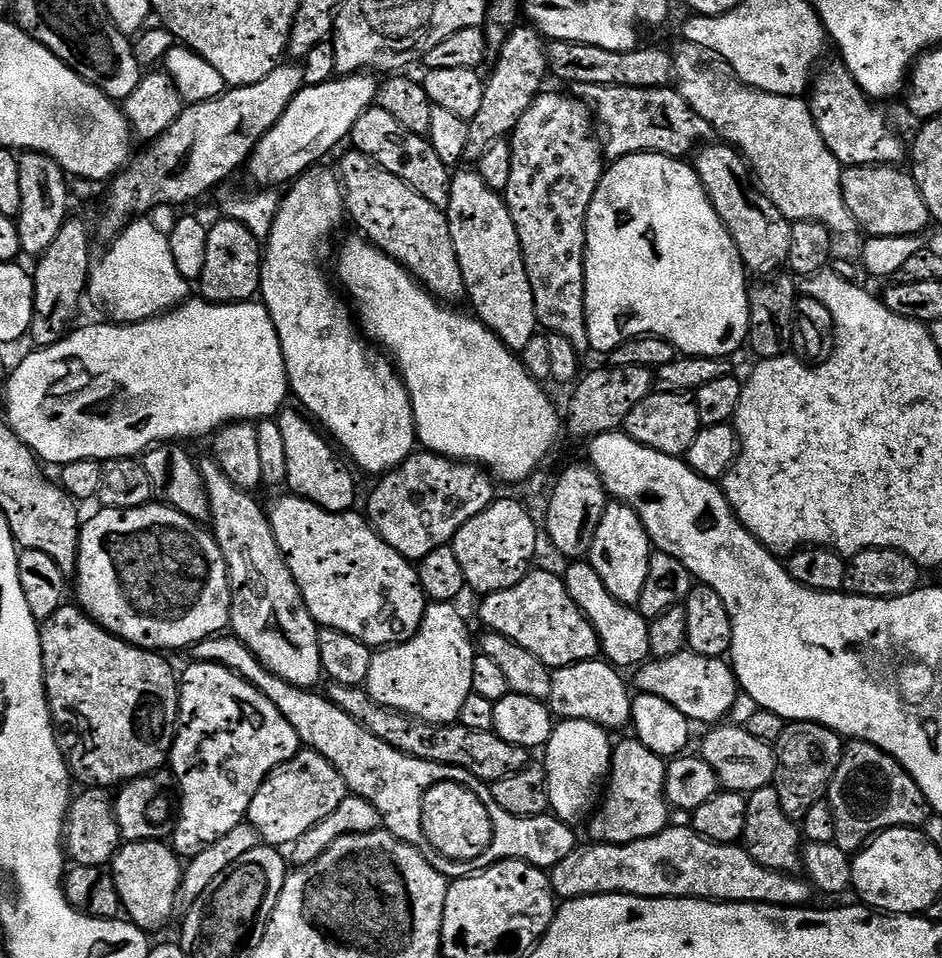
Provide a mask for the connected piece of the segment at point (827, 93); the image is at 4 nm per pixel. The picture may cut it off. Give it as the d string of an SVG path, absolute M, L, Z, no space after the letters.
M843 62L835 63L813 79L807 97L808 109L830 154L834 154L834 158L844 168L871 164L903 165L903 160L904 163L906 160L906 140L904 144L903 138L892 129L887 114L880 109L883 107L865 94L848 67Z

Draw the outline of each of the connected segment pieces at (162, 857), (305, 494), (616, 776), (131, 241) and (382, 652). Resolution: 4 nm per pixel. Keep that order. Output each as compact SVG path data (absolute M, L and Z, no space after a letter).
M134 840L125 843L112 859L110 871L118 886L121 909L127 919L145 934L164 928L176 912L180 900L180 884L184 881L185 865L175 848L163 840Z
M281 411L278 416L282 438L286 438L287 491L291 495L301 496L304 500L314 502L314 506L327 512L353 511L357 507L356 480L352 477L353 469L345 463L341 453L333 447L329 437L303 411L288 411Z
M629 738L612 750L612 771L606 777L606 791L595 809L596 817L588 824L588 832L598 844L629 844L657 836L669 827L670 805L664 797L666 786L665 757L651 752L641 740Z
M140 218L129 224L115 240L111 241L109 248L112 249L105 254L104 261L102 261L101 264L99 261L99 263L91 269L87 295L94 303L101 304L101 306L112 315L109 317L111 317L113 321L123 322L125 324L136 324L140 320L152 320L155 316L162 316L165 312L171 312L172 309L180 307L181 304L189 299L190 293L188 293L188 288L190 288L190 282L186 278L182 278L182 274L178 274L178 266L174 266L174 254L170 254L170 242L168 241L168 237L163 231L160 233L150 221L151 219L148 218Z
M432 602L424 609L422 626L414 638L405 644L393 644L379 649L372 657L370 674L366 681L366 691L374 702L396 712L403 712L406 716L413 716L416 720L423 720L426 724L454 724L459 721L462 706L472 692L474 678L474 662L478 655L474 636L468 633L468 624L462 613L452 602Z

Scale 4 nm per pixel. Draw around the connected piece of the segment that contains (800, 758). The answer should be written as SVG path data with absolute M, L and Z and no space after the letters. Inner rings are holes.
M811 720L785 723L774 743L774 787L780 808L789 818L800 818L810 806L827 797L834 774L844 757L845 741L840 733Z

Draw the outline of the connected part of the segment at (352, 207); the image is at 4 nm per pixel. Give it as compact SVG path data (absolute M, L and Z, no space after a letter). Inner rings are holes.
M348 150L341 158L338 175L344 186L347 215L375 248L381 248L389 258L397 260L412 279L419 280L437 300L456 302L452 300L465 299L462 266L458 266L458 254L454 254L445 209L426 202L411 184L355 150Z

